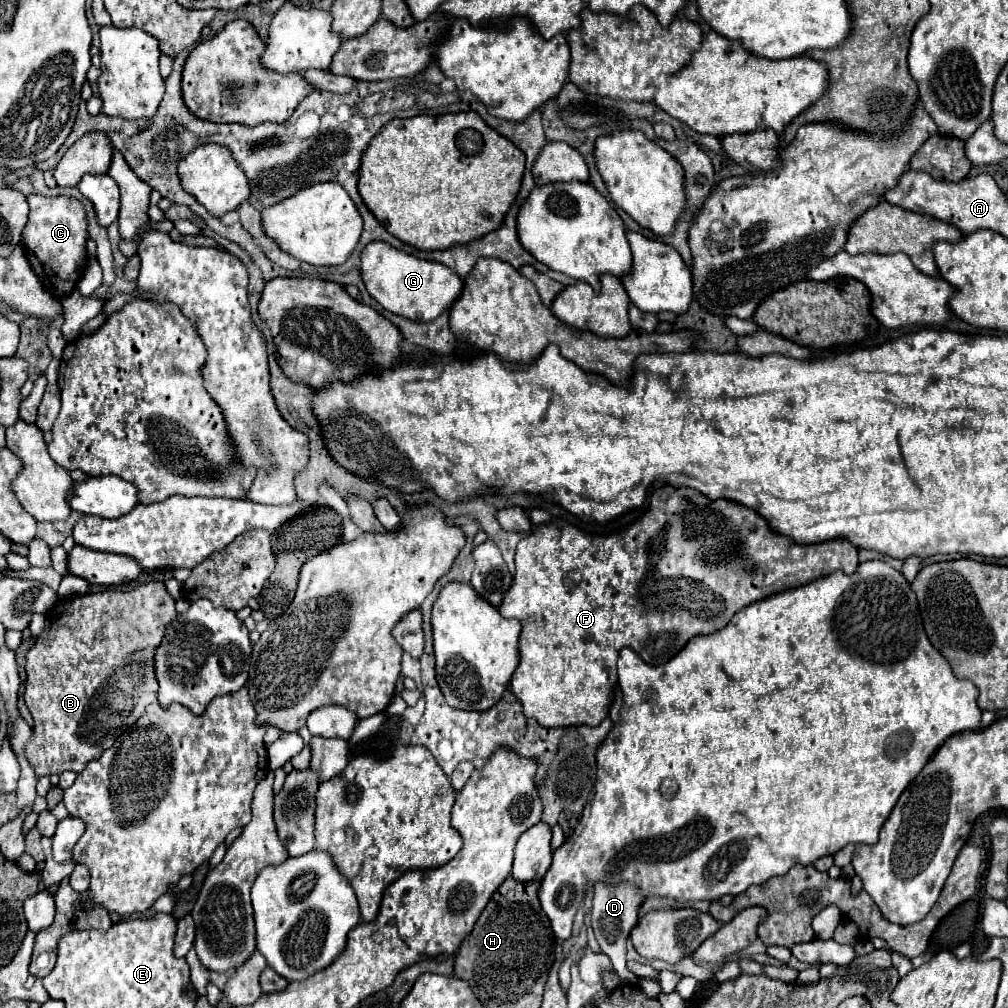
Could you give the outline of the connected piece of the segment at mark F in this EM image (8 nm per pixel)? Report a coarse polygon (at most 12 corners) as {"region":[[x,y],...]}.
{"region":[[657,487],[621,533],[517,543],[511,691],[597,727],[631,647],[663,665],[833,571],[753,509]]}

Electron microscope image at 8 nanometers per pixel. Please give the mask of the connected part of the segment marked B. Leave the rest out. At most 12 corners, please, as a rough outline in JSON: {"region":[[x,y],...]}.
{"region":[[161,581],[77,597],[27,651],[25,757],[81,773],[157,701]]}

